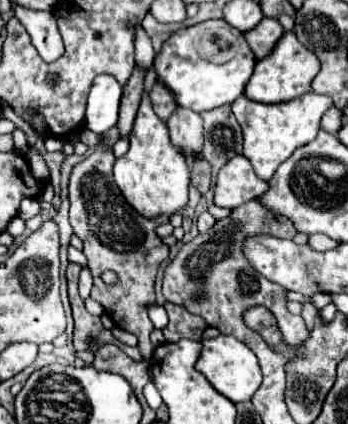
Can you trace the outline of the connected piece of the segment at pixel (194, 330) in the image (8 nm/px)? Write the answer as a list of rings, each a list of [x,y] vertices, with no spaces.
[[[165,303],[163,307],[167,309],[169,315],[169,323],[163,327],[163,335],[167,341],[179,341],[183,337],[197,339],[197,341],[201,339],[201,333],[207,327],[205,321],[201,321],[201,317],[191,315],[185,307],[173,303]]]

